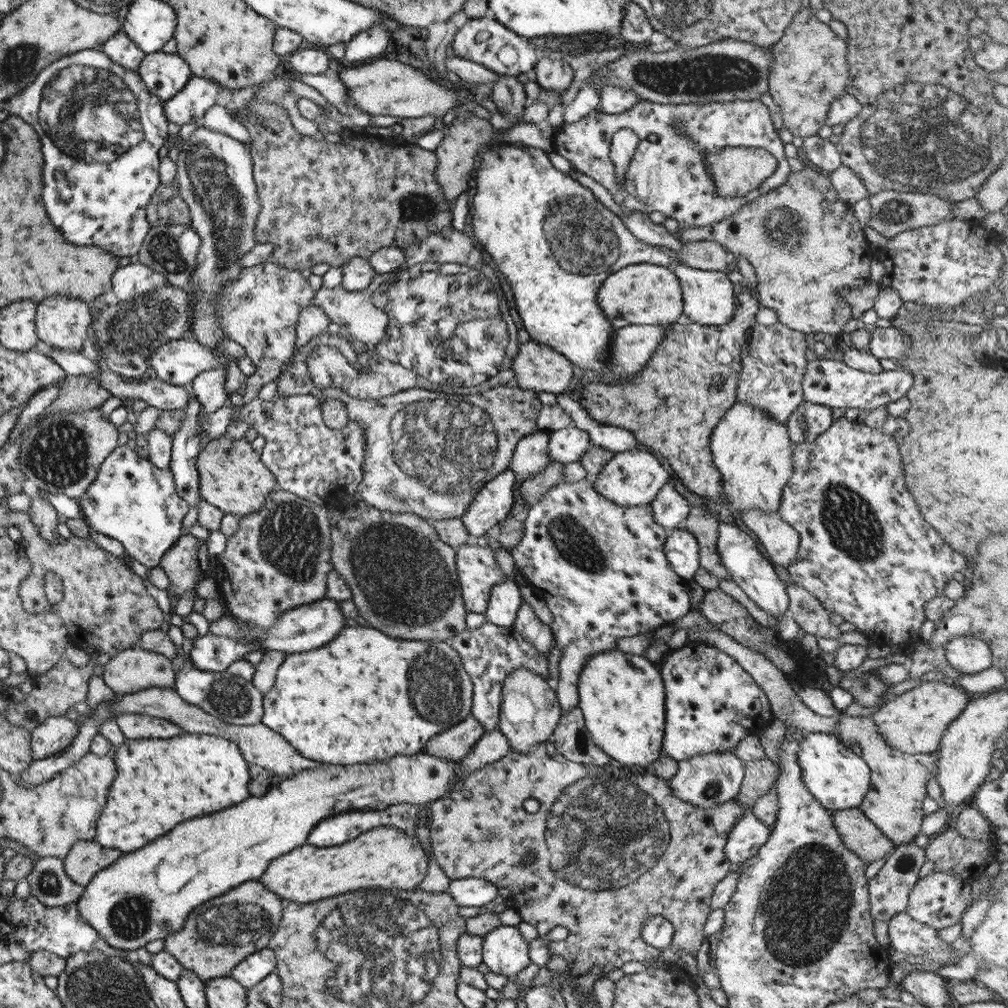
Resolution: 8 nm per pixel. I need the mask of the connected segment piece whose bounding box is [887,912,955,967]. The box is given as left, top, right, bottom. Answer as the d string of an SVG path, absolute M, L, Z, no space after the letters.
M906 912L891 916L887 922L890 948L907 956L940 961L942 967L955 964L951 943L939 940L938 930L913 920Z

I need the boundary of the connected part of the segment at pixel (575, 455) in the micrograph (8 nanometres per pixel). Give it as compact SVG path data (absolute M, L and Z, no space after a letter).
M574 426L548 432L547 454L563 465L579 461L590 445L588 434Z

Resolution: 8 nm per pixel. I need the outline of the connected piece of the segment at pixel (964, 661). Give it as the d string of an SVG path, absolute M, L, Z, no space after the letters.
M973 635L953 637L944 646L949 666L959 673L973 674L991 666L991 652L984 641Z

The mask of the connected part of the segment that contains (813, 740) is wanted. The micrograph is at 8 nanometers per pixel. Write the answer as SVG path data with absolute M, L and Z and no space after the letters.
M813 732L804 735L795 755L797 755L797 765L801 767L801 781L803 781L805 789L821 803L825 810L831 812L859 806L869 788L870 770L865 761L850 751L848 745L840 742L835 734Z

